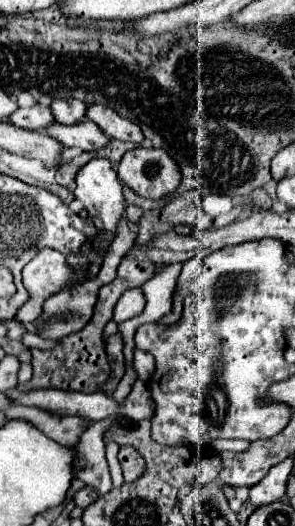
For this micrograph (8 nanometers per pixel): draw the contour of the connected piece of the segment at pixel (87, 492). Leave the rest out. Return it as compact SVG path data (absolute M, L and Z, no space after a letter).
M84 487L80 493L76 493L76 497L74 497L74 505L86 509L86 507L88 507L92 501L96 501L96 499L98 499L98 493L96 493L92 487Z

